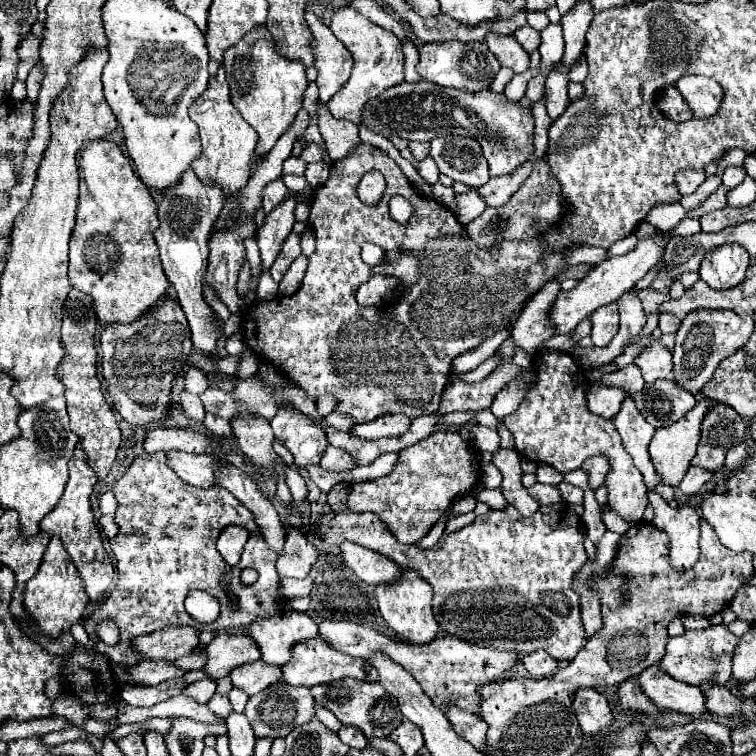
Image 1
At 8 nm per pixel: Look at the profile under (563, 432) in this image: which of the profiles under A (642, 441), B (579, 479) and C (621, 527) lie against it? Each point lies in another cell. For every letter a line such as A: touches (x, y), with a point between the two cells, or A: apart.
A: touches (629, 455)
B: touches (571, 470)
C: touches (619, 515)

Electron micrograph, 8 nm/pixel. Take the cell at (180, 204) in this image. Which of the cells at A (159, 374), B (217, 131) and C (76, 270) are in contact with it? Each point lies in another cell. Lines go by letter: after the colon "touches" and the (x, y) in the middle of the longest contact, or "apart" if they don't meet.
A: touches (186, 318)
B: touches (208, 182)
C: touches (157, 245)

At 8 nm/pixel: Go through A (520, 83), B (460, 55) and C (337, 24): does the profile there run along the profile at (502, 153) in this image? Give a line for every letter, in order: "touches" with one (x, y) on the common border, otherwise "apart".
A: touches (509, 99)
B: touches (452, 86)
C: touches (373, 97)

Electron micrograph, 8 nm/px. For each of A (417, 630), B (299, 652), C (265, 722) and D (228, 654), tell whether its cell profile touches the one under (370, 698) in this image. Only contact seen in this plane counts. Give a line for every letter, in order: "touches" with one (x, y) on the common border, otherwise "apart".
A: apart
B: touches (344, 678)
C: touches (311, 694)
D: apart

